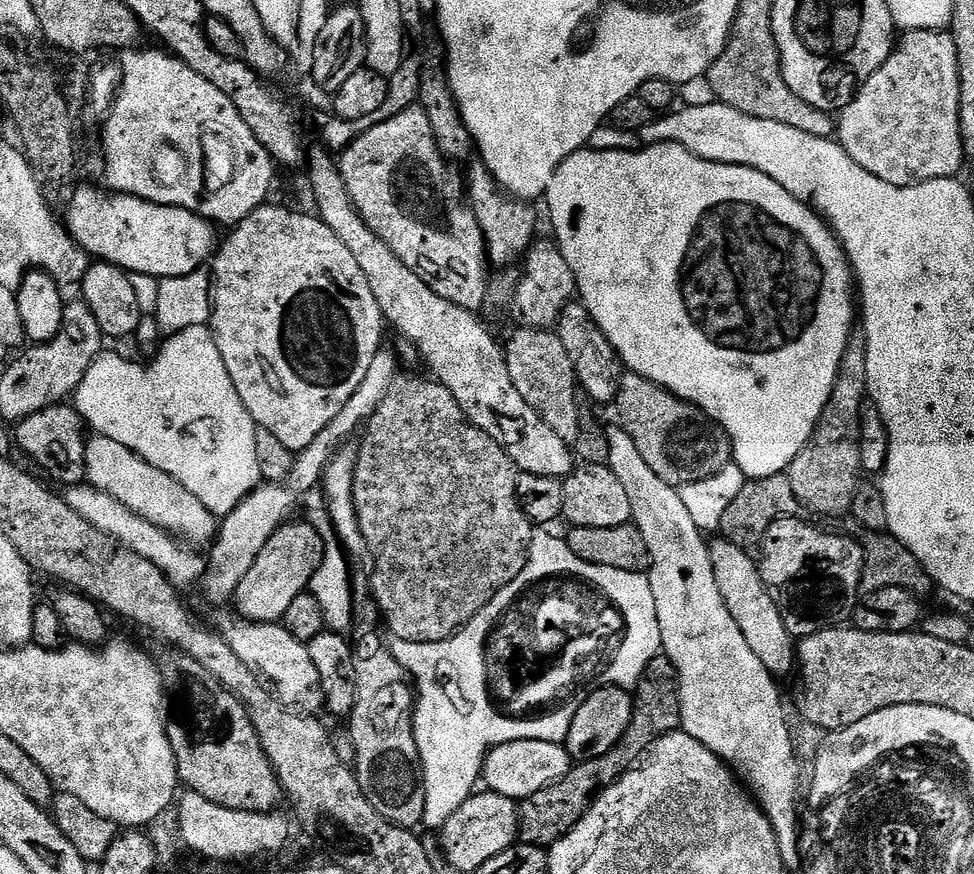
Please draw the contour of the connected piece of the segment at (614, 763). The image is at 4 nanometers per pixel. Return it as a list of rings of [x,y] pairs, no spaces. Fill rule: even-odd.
[[[661,654],[646,666],[642,678],[635,684],[630,726],[619,742],[598,758],[573,763],[558,784],[519,801],[519,839],[542,849],[557,844],[587,814],[593,800],[633,767],[654,741],[680,727],[680,682],[671,658]]]

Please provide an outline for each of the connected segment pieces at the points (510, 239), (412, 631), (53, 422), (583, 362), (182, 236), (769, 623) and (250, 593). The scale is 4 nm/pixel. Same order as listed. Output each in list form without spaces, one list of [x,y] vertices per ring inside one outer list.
[[[476,158],[466,168],[466,199],[472,205],[472,213],[478,218],[478,226],[484,235],[484,247],[488,250],[489,265],[504,268],[521,259],[537,239],[536,212],[531,203],[517,200],[501,189],[490,174],[483,160]]]
[[[398,374],[394,382],[390,382],[390,388],[382,398],[382,402],[376,407],[366,427],[363,429],[364,441],[356,448],[356,473],[354,474],[354,510],[358,514],[358,526],[362,526],[362,538],[368,547],[367,555],[372,556],[372,564],[376,569],[370,572],[370,596],[375,600],[376,607],[380,609],[383,623],[387,631],[397,640],[406,642],[418,642],[429,644],[430,642],[442,642],[450,638],[461,628],[479,614],[491,600],[522,570],[528,561],[528,548],[532,544],[534,525],[528,519],[528,515],[522,510],[522,506],[516,497],[516,477],[518,469],[514,461],[502,450],[490,434],[478,430],[466,418],[466,414],[458,406],[454,394],[446,390],[440,381],[435,378],[423,380],[420,376],[404,376]]]
[[[68,402],[52,404],[49,408],[30,414],[24,420],[19,421],[14,428],[15,447],[21,448],[44,471],[53,480],[51,481],[53,485],[71,486],[85,483],[85,443],[85,422],[75,407]]]
[[[573,302],[562,310],[555,322],[554,331],[558,338],[562,338],[562,346],[574,366],[576,382],[583,395],[585,392],[593,400],[593,405],[611,405],[618,394],[622,365],[619,354],[614,350],[614,346],[610,346],[606,334],[602,334],[598,322],[594,322],[594,318],[585,310],[583,304]]]
[[[80,188],[68,200],[68,220],[66,219],[66,227],[68,233],[72,235],[78,246],[82,246],[89,252],[89,255],[94,258],[99,258],[103,263],[113,264],[118,266],[122,271],[134,276],[155,276],[159,281],[166,279],[176,280],[180,276],[186,274],[194,274],[198,269],[205,267],[213,259],[214,253],[218,247],[218,236],[216,240],[217,229],[214,227],[211,220],[204,219],[203,216],[196,212],[191,212],[185,208],[176,208],[173,204],[155,204],[149,200],[143,200],[137,196],[126,196],[123,194],[107,194],[103,196],[102,193],[92,190],[90,188]]]
[[[716,538],[708,545],[710,566],[714,568],[714,582],[718,582],[718,590],[722,590],[722,602],[726,602],[726,610],[730,610],[730,618],[738,622],[738,630],[742,630],[742,638],[758,654],[762,666],[777,678],[793,675],[797,667],[797,645],[794,638],[786,630],[782,622],[782,614],[778,614],[778,606],[774,606],[774,598],[766,590],[762,582],[760,565],[749,553],[743,552],[734,542]]]
[[[285,522],[280,529],[262,546],[262,554],[254,561],[254,566],[246,573],[246,578],[238,582],[234,605],[243,619],[253,624],[274,624],[283,621],[290,602],[298,598],[311,585],[322,558],[324,539],[313,524]]]

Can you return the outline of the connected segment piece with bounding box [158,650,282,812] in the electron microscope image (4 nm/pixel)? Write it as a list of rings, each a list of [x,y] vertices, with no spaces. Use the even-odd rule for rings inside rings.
[[[176,650],[163,661],[159,661],[158,667],[164,677],[164,691],[166,693],[166,734],[170,740],[170,750],[174,750],[174,762],[176,763],[176,775],[179,783],[189,792],[202,794],[210,802],[214,802],[223,808],[230,810],[242,810],[243,812],[271,812],[279,809],[282,804],[282,789],[272,764],[266,758],[262,750],[262,742],[254,730],[254,726],[248,717],[248,711],[242,706],[242,702],[232,692],[226,692],[221,688],[210,673],[194,658],[190,658],[185,652]]]

